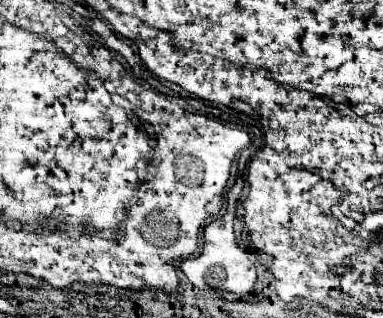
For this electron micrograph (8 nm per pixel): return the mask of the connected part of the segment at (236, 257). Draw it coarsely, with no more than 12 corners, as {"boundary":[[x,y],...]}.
{"boundary":[[230,219],[206,225],[198,257],[180,269],[198,289],[254,291],[254,263]]}

